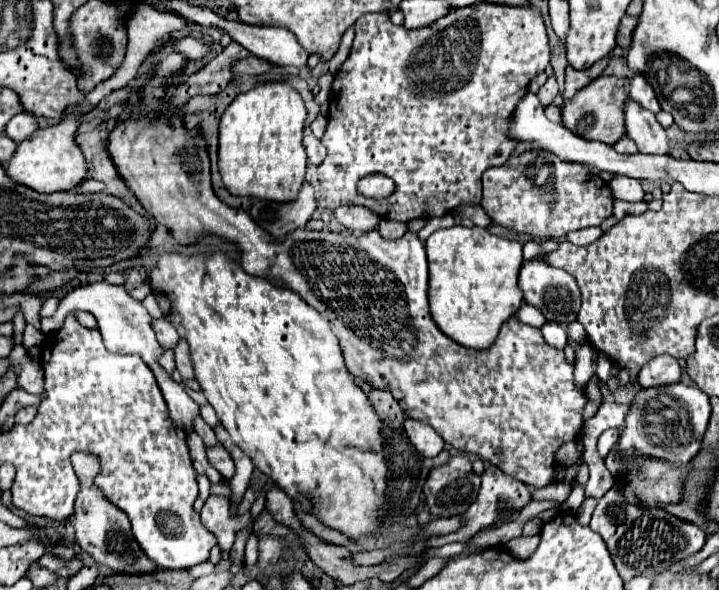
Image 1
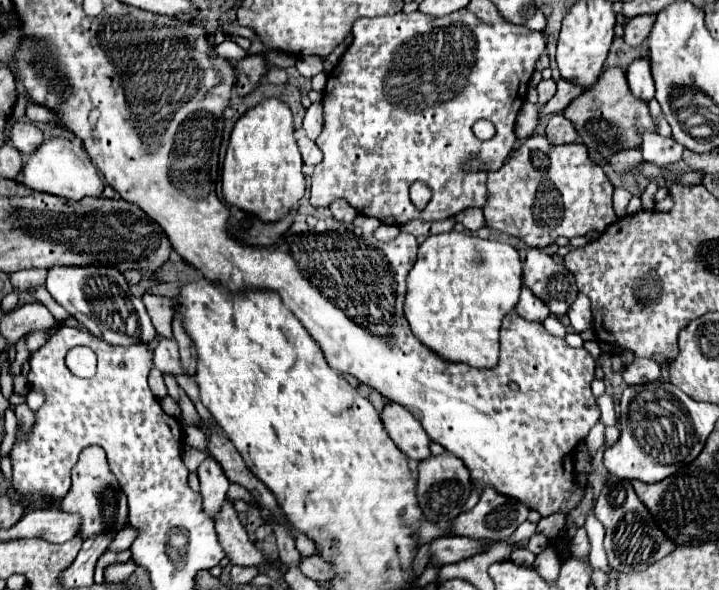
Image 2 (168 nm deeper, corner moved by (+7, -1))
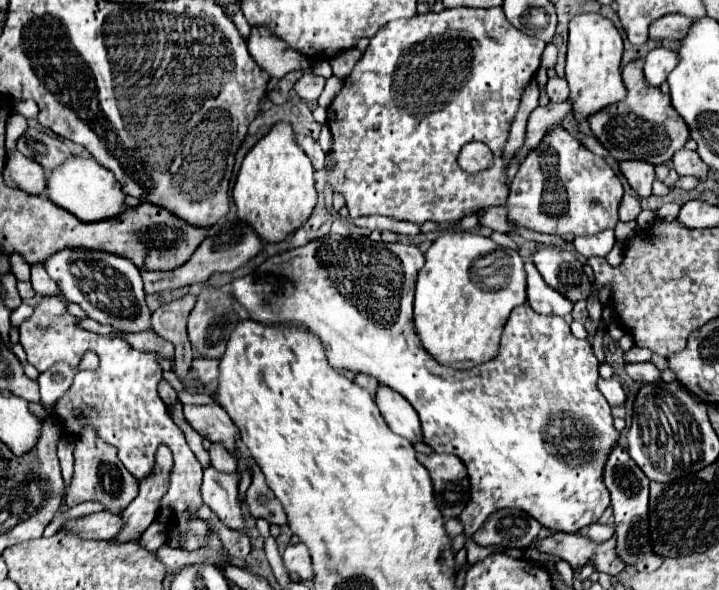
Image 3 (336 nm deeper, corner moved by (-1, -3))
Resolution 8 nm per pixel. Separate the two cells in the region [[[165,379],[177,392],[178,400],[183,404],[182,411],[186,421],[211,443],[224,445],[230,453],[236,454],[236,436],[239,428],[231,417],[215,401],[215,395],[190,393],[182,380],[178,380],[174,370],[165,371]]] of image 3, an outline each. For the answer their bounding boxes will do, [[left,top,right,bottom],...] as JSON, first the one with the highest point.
[[165,370,215,404],[183,401,239,454]]

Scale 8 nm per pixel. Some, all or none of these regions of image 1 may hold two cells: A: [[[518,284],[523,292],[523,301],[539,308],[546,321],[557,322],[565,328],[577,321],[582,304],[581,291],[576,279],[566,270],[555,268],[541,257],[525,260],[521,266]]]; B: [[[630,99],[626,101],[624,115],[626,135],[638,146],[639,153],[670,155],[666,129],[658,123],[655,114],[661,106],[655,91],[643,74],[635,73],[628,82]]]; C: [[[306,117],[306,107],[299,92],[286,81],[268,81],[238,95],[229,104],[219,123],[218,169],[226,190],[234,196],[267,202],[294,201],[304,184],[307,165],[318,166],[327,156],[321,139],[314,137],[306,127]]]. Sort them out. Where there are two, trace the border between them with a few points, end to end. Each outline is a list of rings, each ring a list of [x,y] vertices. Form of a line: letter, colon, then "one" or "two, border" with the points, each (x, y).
A: one
B: two, border (630, 99), (634, 99), (654, 114)
C: two, border (306, 127), (302, 135), (302, 144), (309, 163)

